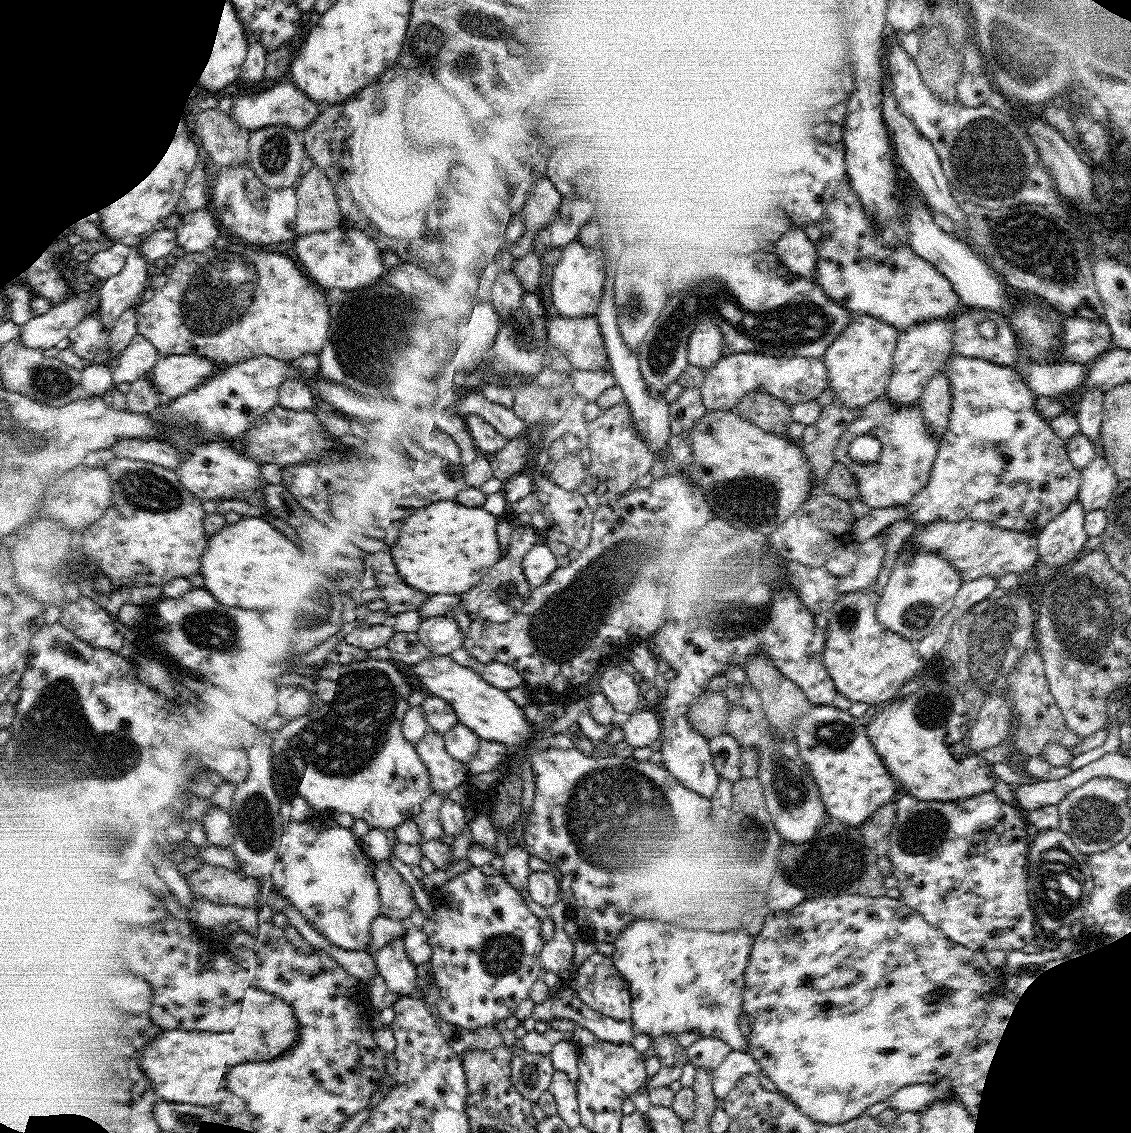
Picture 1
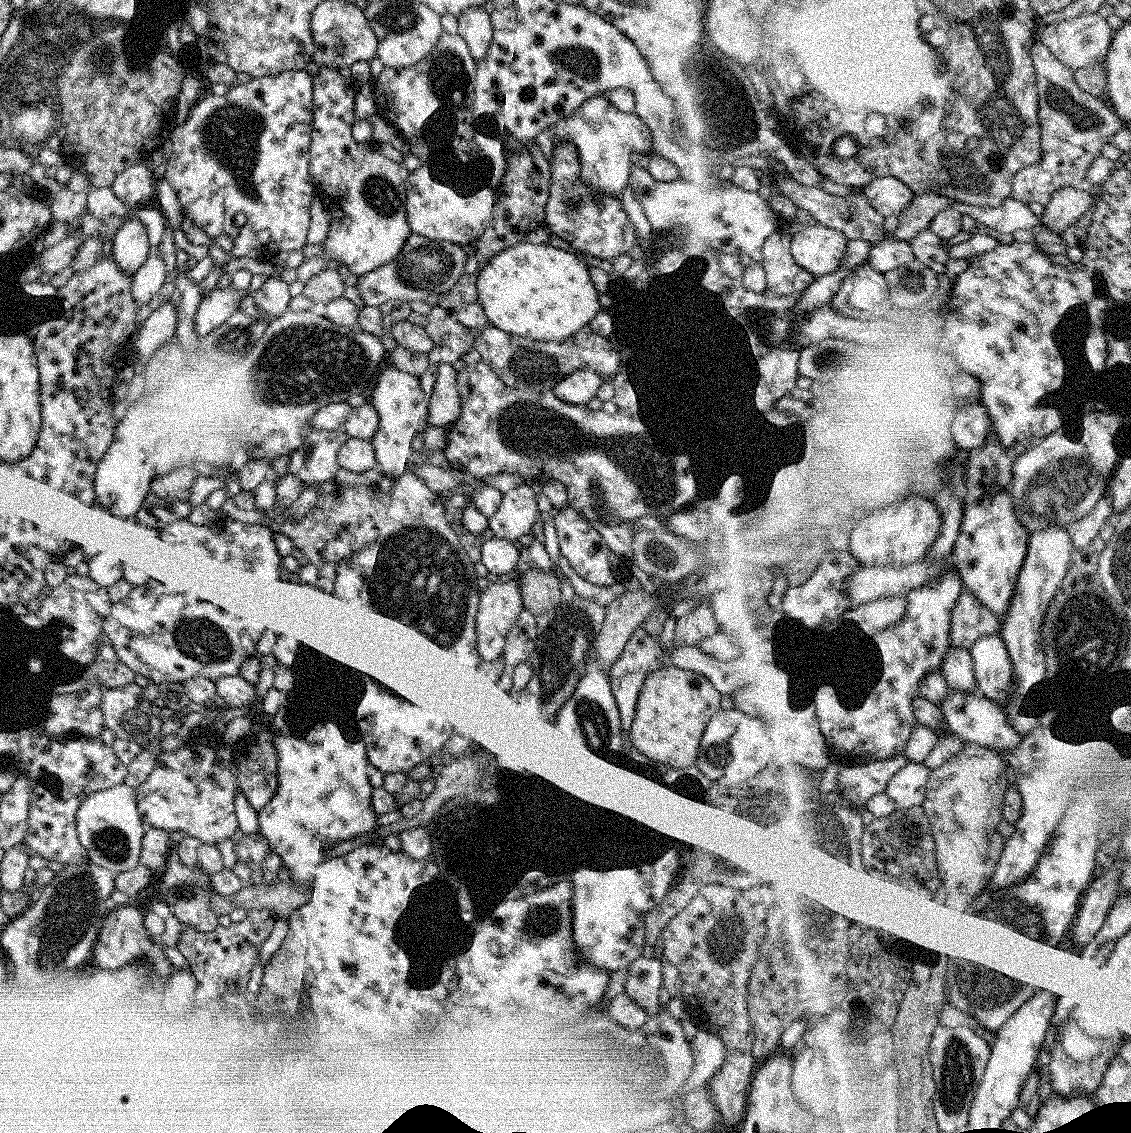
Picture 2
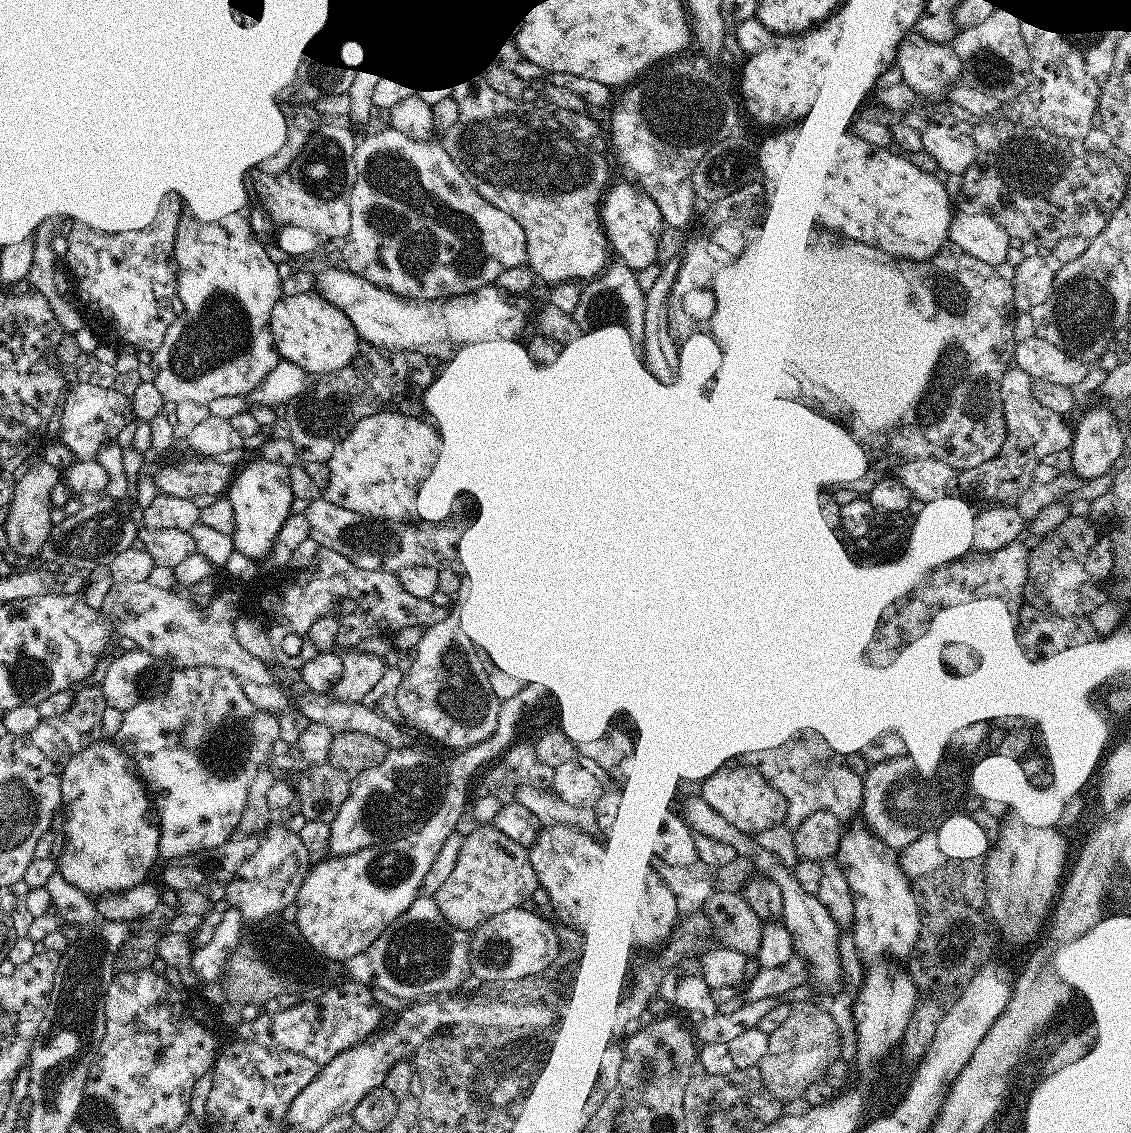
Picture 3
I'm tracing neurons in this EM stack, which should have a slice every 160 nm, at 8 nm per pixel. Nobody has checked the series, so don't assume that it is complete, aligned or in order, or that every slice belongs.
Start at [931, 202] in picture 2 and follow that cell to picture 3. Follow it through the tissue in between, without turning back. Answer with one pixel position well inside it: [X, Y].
[932, 482]

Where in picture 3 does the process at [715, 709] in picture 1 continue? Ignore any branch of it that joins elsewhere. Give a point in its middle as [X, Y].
[354, 752]

